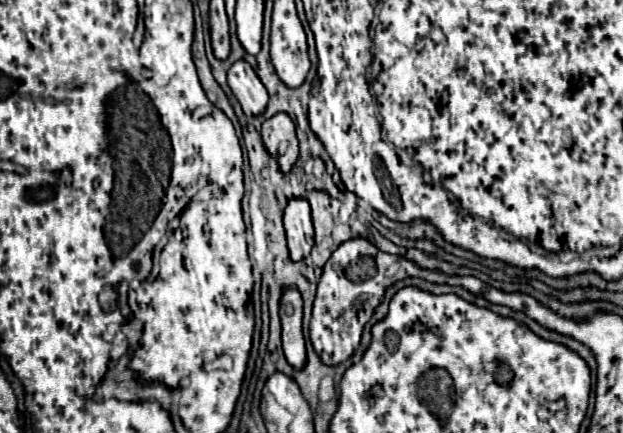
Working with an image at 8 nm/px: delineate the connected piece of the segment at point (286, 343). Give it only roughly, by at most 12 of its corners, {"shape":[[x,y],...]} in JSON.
{"shape":[[282,289],[284,355],[294,369],[306,363],[302,297]]}

